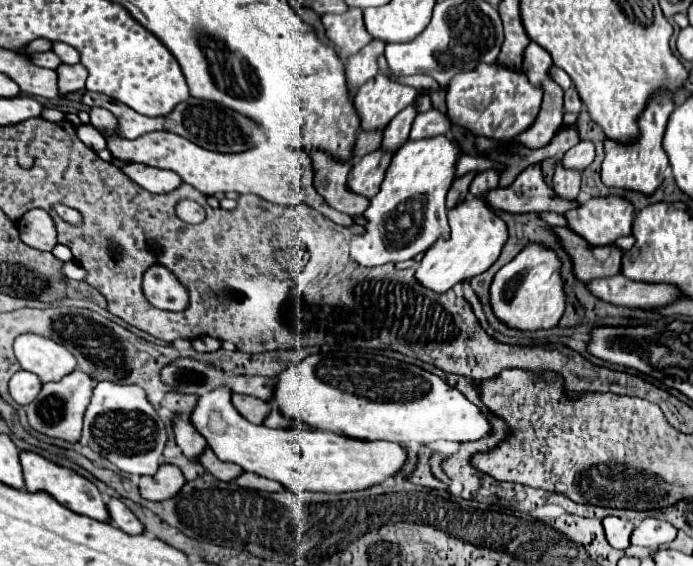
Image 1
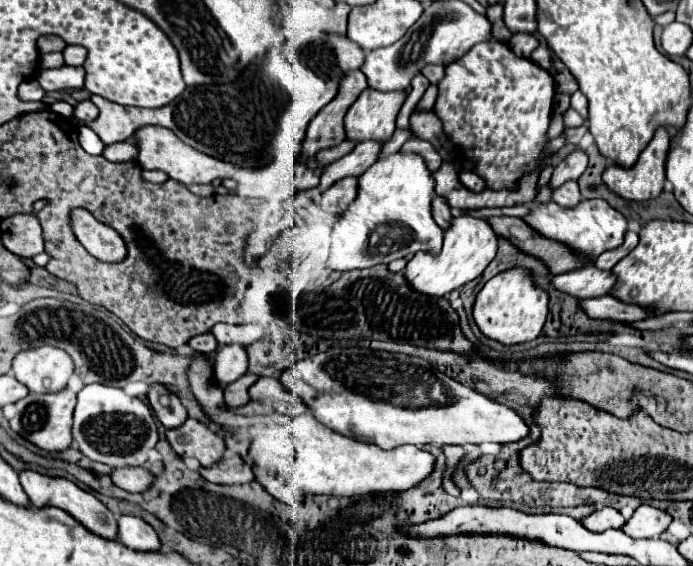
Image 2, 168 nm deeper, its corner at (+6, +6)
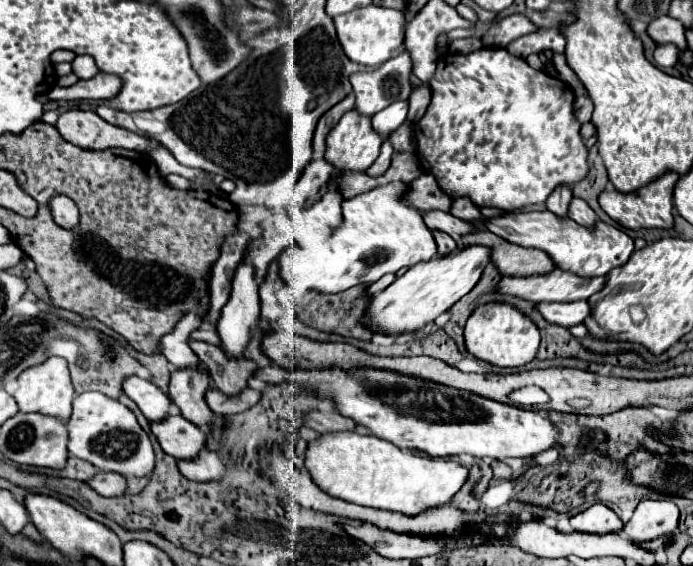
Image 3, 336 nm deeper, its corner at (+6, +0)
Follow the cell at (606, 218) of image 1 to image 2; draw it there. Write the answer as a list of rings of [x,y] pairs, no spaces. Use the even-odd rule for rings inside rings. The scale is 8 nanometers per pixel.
[[[581,200],[575,208],[561,208],[555,202],[541,204],[539,208],[533,208],[529,216],[523,218],[529,226],[537,228],[547,238],[561,240],[569,248],[573,248],[579,254],[587,254],[589,258],[597,258],[601,252],[617,248],[623,242],[623,234],[627,230],[627,218],[619,214],[619,210],[611,208],[605,200]]]

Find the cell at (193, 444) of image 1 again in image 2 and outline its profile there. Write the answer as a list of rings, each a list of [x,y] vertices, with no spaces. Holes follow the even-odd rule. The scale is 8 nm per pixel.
[[[153,386],[147,396],[149,396],[149,404],[155,410],[159,422],[167,430],[179,428],[189,418],[185,406],[179,400],[179,396],[169,392],[165,386]]]

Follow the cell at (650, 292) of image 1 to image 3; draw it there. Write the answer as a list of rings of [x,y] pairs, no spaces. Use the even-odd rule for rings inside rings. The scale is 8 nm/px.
[[[555,268],[541,276],[503,276],[497,284],[499,294],[517,296],[529,302],[575,302],[587,300],[601,290],[605,278],[581,278],[573,272]]]

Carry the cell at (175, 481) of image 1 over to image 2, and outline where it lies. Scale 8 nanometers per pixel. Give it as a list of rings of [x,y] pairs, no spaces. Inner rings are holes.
[[[115,468],[113,482],[127,492],[147,492],[155,484],[155,476],[147,468]]]

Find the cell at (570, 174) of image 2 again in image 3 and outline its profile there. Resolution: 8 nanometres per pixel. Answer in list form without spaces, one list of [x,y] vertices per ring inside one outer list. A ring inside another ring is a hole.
[[[561,188],[561,192],[553,192],[553,196],[549,196],[547,200],[547,210],[551,210],[553,214],[567,218],[567,210],[569,210],[569,202],[571,202],[571,188]]]

